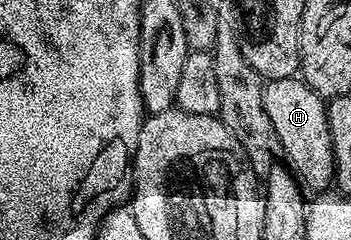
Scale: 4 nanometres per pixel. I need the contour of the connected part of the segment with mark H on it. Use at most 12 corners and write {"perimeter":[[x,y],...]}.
{"perimeter":[[270,79],[263,105],[281,155],[313,193],[335,183],[326,100]]}

